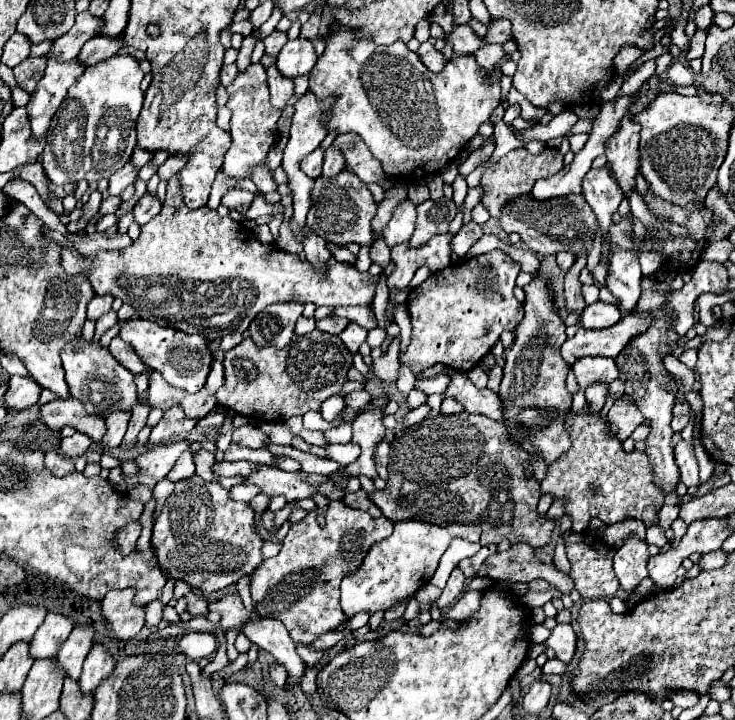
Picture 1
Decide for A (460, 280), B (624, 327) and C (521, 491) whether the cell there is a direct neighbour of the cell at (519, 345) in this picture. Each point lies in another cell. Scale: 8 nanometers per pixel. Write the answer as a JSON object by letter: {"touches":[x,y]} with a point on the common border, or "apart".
{"A":{"touches":[522,318]},"B":{"touches":[561,354]},"C":{"touches":[507,435]}}

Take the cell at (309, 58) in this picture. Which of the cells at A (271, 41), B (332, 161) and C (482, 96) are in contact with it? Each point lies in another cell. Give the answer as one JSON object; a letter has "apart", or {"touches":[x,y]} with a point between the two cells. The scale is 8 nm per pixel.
{"A":{"touches":[281,48]},"B":"apart","C":{"touches":[312,66]}}

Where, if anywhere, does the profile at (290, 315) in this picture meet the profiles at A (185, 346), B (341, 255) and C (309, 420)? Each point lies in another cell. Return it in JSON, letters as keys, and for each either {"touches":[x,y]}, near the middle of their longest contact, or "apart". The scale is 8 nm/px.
{"A":"apart","B":"apart","C":"apart"}

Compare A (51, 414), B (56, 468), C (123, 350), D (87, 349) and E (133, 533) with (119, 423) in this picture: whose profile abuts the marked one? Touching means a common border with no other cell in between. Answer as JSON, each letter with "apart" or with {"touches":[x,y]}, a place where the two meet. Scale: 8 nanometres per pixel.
{"A":{"touches":[105,431]},"B":"apart","C":"apart","D":{"touches":[116,412]},"E":"apart"}

